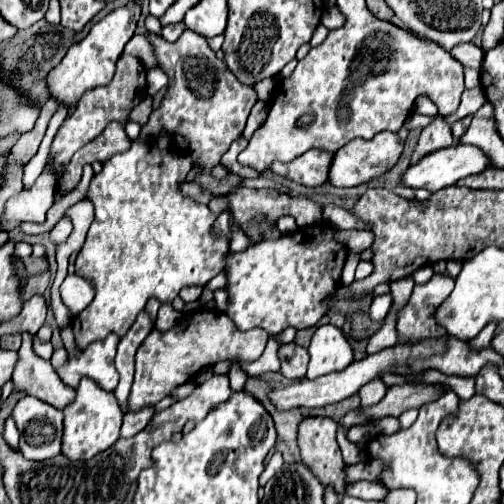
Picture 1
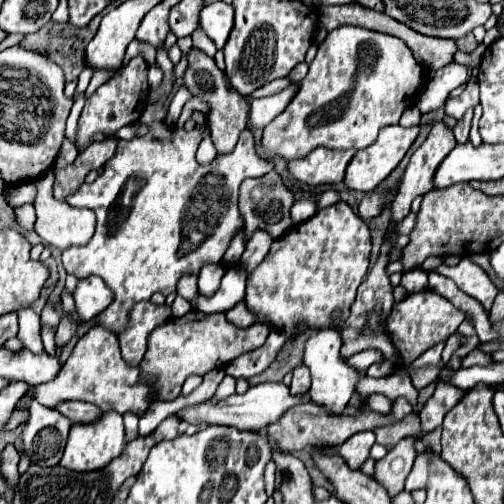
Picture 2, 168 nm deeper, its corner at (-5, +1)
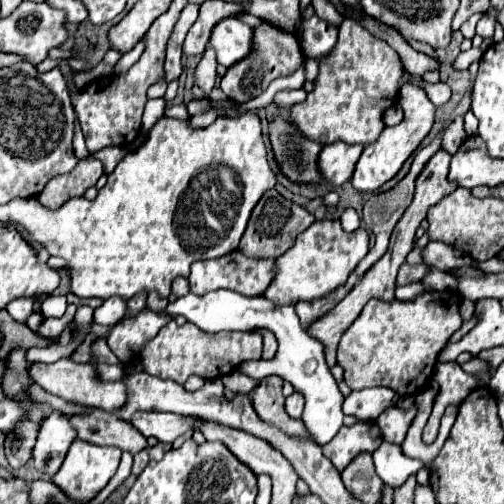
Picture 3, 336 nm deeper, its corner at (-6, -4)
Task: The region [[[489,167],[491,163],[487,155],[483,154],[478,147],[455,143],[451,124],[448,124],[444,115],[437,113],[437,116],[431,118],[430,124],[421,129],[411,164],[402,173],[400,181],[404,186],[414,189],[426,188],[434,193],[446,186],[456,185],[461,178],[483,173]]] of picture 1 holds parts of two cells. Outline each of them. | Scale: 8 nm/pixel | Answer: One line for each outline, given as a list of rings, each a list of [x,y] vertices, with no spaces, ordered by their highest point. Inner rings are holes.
[[[437,113],[431,118],[430,124],[421,129],[420,137],[414,149],[411,163],[419,161],[420,158],[431,154],[440,148],[447,148],[455,144],[451,124],[448,124],[444,115]]]
[[[455,143],[447,148],[440,148],[431,154],[426,154],[419,161],[408,165],[402,173],[400,181],[404,186],[414,189],[426,188],[434,193],[446,186],[456,185],[456,182],[459,182],[461,178],[483,173],[489,167],[491,167],[491,163],[487,155],[483,154],[483,151],[480,151],[478,147]]]

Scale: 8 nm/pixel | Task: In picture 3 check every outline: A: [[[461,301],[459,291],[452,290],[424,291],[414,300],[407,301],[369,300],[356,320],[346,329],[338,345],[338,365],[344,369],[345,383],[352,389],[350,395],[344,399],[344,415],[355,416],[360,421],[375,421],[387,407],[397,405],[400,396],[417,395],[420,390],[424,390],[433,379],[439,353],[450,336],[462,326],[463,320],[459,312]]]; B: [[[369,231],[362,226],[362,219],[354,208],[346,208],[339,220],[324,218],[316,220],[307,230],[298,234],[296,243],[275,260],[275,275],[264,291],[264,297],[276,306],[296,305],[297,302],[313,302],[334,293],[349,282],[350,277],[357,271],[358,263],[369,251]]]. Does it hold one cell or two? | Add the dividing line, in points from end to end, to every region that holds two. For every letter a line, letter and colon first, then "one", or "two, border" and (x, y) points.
A: two, border (352, 390), (373, 386), (387, 386), (400, 395)
B: two, border (340, 219), (341, 224), (350, 231), (361, 226)

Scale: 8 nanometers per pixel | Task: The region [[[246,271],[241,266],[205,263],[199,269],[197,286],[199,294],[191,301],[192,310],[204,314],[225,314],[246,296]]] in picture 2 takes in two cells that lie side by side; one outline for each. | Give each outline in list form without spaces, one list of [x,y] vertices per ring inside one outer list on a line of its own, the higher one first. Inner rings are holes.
[[[223,262],[203,264],[196,275],[199,294],[212,297],[219,289],[223,276],[229,269],[230,266],[223,264]]]
[[[230,266],[220,283],[219,289],[212,297],[198,294],[191,301],[192,310],[204,314],[225,314],[238,303],[244,302],[246,296],[246,271],[241,266]]]

